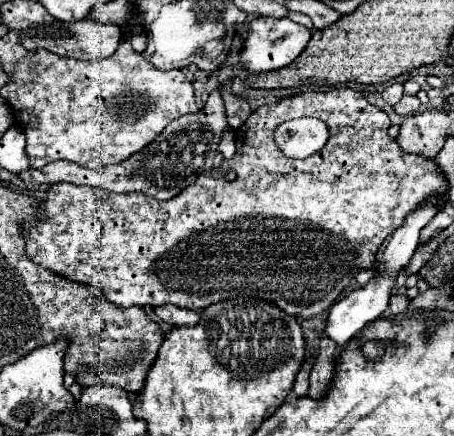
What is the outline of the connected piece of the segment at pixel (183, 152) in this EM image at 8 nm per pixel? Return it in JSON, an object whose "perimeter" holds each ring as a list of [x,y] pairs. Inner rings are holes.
{"perimeter":[[[215,90],[209,96],[203,110],[199,110],[195,114],[185,114],[185,116],[169,122],[169,126],[163,130],[163,134],[159,134],[149,146],[145,146],[143,150],[139,150],[137,154],[133,154],[131,158],[127,158],[121,164],[89,170],[89,168],[81,168],[77,164],[61,160],[61,162],[47,164],[39,170],[29,168],[29,170],[21,172],[19,178],[25,184],[31,182],[35,186],[37,184],[71,182],[71,184],[87,184],[87,186],[109,190],[109,192],[143,192],[157,200],[169,200],[169,198],[175,198],[183,188],[193,184],[197,180],[197,176],[201,176],[205,170],[213,168],[213,158],[217,154],[221,134],[227,128],[229,128],[229,124],[225,120],[223,98],[221,98],[219,90]]]}

